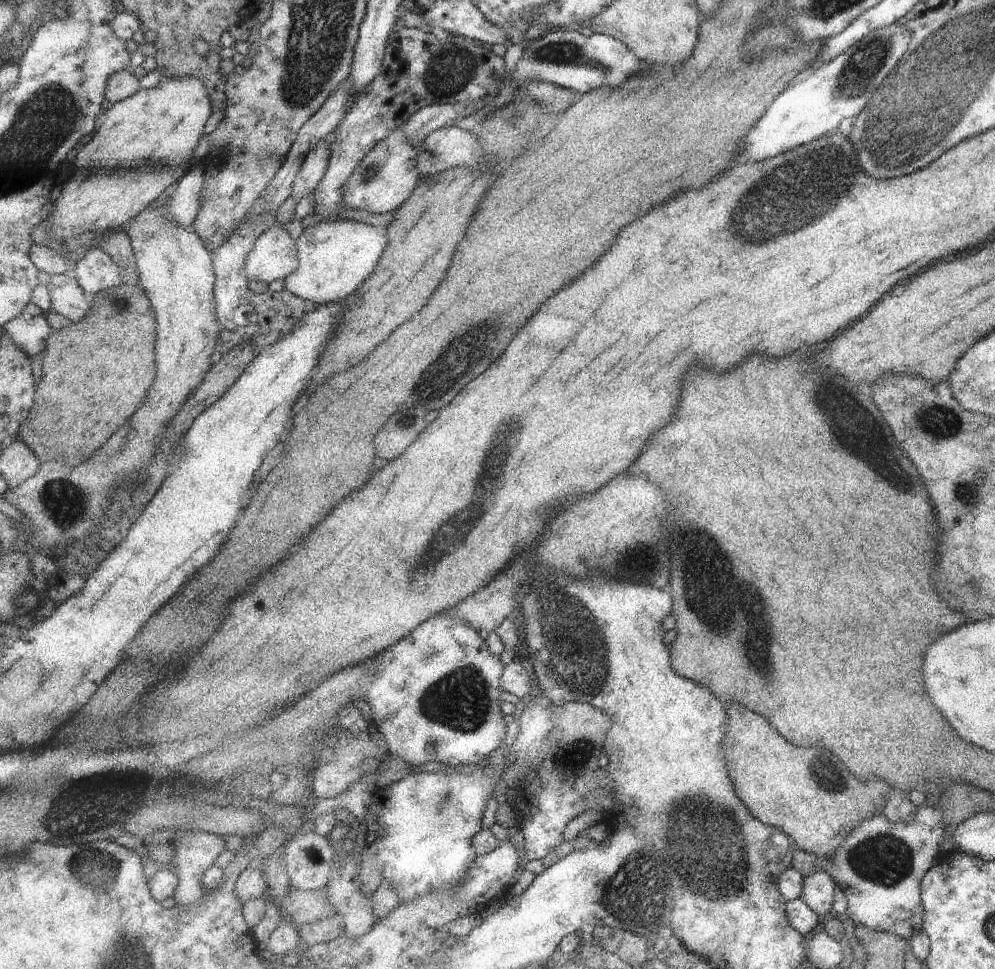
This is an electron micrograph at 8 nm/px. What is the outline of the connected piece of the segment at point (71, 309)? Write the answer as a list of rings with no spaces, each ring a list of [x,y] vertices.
[[[75,277],[65,280],[67,282],[63,286],[48,285],[51,307],[66,319],[71,318],[73,322],[79,322],[86,317],[92,304],[89,304],[87,293]]]

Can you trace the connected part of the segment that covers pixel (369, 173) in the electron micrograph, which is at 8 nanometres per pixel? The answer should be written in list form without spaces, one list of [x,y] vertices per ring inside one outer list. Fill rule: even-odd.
[[[401,129],[388,135],[359,163],[344,188],[344,201],[349,209],[365,213],[387,214],[401,208],[419,184],[417,158],[419,151],[403,136]]]

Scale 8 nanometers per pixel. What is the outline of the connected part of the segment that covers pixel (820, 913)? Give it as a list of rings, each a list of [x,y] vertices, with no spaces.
[[[816,869],[815,873],[802,877],[802,893],[800,899],[821,920],[825,914],[832,915],[833,888],[835,883],[825,871]]]

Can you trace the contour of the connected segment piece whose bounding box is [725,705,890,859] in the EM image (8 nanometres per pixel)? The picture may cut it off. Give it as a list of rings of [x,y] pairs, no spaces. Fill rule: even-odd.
[[[732,705],[725,710],[728,714],[727,758],[731,758],[731,778],[735,778],[734,790],[739,790],[739,798],[751,810],[750,813],[762,823],[782,830],[797,848],[825,858],[832,857],[845,837],[869,815],[882,812],[884,797],[890,786],[880,779],[854,777],[838,759],[819,748],[795,748],[787,744],[769,724],[740,706]]]

